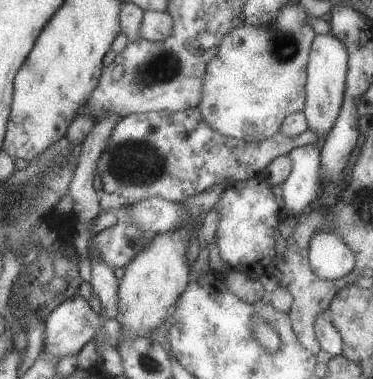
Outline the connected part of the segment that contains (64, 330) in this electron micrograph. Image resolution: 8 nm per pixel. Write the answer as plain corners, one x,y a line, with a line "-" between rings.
81,295
73,296
57,306
46,318
46,332
43,352
45,355
52,355
60,360
66,355
77,355
82,347
90,340
104,342
108,341
116,346
119,342
121,324
116,319
102,318
96,313
88,301

